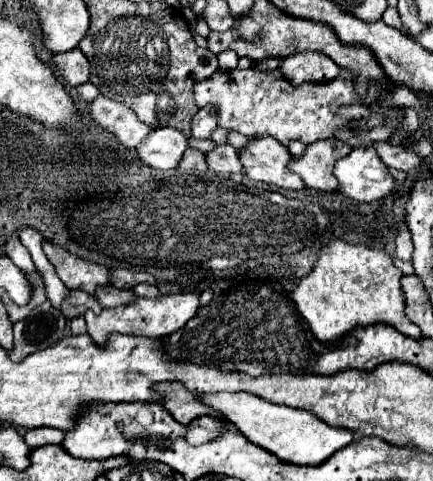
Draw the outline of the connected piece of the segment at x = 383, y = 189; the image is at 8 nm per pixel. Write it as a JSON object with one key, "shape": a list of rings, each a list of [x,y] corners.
{"shape":[[[372,146],[354,148],[334,166],[338,192],[356,202],[374,202],[388,196],[394,188],[394,178],[378,158]]]}

